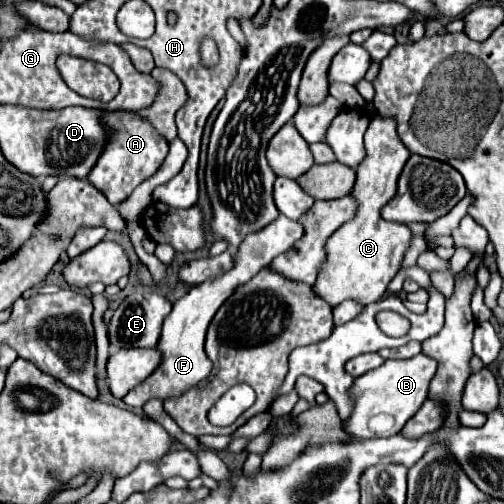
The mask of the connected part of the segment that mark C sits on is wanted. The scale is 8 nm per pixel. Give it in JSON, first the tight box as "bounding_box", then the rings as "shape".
{"bounding_box":[313,114,413,306],"shape":[[[379,114],[371,118],[365,132],[365,150],[367,158],[357,166],[357,182],[351,192],[357,202],[357,212],[327,240],[327,262],[313,284],[313,290],[331,306],[341,304],[343,300],[371,304],[383,298],[389,282],[401,270],[401,262],[413,240],[409,226],[381,218],[381,208],[395,196],[399,174],[411,156],[397,136],[393,118],[379,118]]]}

